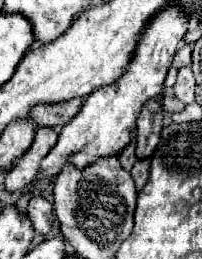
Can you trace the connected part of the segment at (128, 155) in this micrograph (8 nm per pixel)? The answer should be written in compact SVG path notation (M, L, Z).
M132 136L130 144L120 152L120 164L122 164L122 168L128 168L130 170L134 162L136 162L136 140Z

